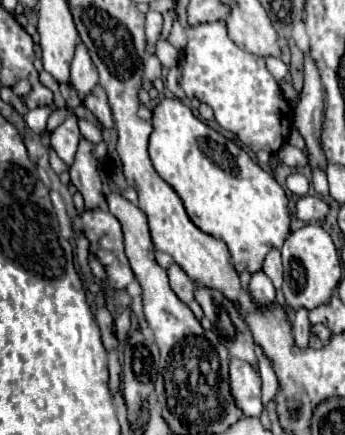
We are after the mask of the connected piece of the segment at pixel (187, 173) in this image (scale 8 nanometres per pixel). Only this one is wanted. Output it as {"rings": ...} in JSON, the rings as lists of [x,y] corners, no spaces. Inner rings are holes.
{"rings":[[[166,98],[158,104],[152,116],[154,132],[150,136],[150,160],[154,164],[154,170],[164,178],[176,194],[182,198],[184,208],[190,216],[190,220],[206,234],[226,242],[232,266],[238,274],[248,272],[254,274],[262,268],[266,254],[272,248],[282,248],[284,240],[290,234],[290,210],[288,210],[288,198],[284,188],[276,182],[272,172],[260,168],[238,144],[224,138],[220,132],[198,120],[192,110],[182,104],[178,98]]]}

